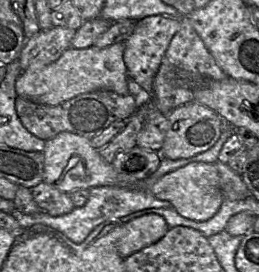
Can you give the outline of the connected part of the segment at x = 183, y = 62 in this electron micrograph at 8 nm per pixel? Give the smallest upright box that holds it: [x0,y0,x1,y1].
[151,17,228,116]

